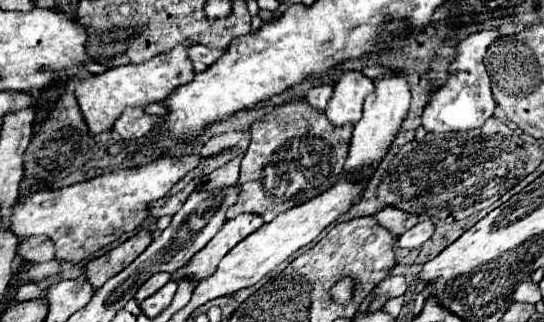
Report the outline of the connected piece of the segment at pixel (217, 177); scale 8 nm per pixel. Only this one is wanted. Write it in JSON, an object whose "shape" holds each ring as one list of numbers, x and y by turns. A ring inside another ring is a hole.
{"shape":[[241,156,239,158,233,158,231,162,227,162,225,166,221,166,219,170,207,174,201,182,199,188,203,190,211,190,211,188,223,188,223,186,229,186,229,184,235,184,235,180,239,178,239,162,241,162]]}

